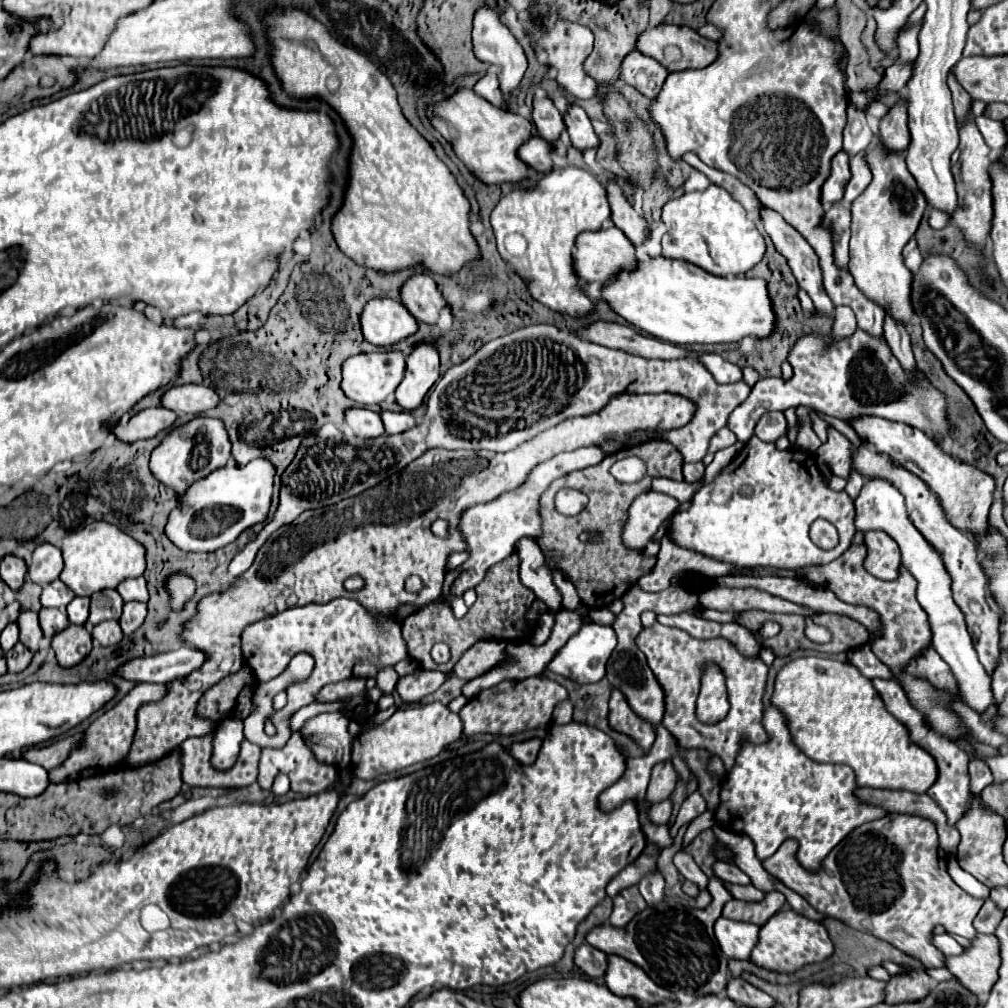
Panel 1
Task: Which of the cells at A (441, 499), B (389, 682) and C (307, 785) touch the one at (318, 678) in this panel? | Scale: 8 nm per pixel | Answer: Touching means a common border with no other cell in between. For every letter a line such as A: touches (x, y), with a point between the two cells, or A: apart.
A: touches (304, 605)
B: touches (383, 668)
C: touches (280, 747)

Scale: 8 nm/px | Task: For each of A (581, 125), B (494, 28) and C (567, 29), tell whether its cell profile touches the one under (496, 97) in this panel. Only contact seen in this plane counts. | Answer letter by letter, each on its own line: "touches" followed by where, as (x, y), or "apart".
A: apart
B: touches (499, 83)
C: apart

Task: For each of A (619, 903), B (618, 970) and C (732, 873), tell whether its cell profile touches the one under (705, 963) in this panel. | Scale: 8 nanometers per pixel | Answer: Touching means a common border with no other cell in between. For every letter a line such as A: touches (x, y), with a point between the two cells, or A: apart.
A: touches (628, 921)
B: touches (644, 972)
C: touches (719, 878)

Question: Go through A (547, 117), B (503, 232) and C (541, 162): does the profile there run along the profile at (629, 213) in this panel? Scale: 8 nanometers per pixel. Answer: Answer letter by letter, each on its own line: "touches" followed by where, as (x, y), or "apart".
A: apart
B: touches (608, 200)
C: apart

